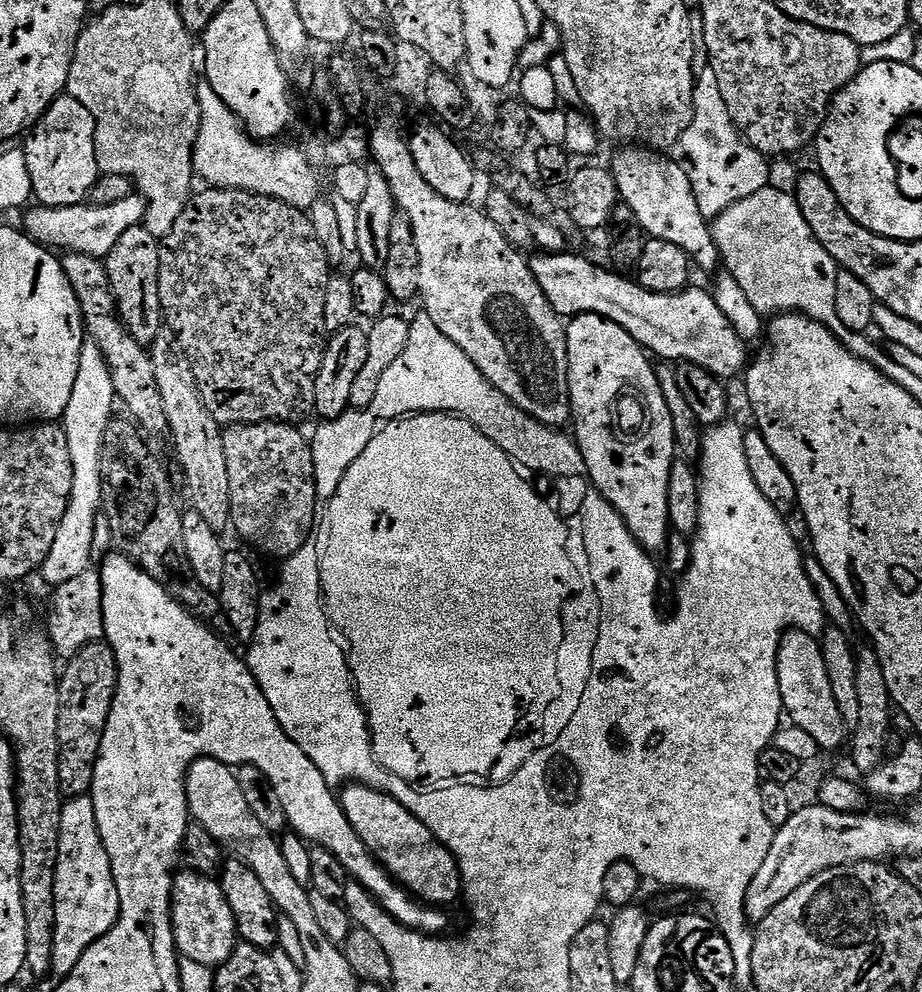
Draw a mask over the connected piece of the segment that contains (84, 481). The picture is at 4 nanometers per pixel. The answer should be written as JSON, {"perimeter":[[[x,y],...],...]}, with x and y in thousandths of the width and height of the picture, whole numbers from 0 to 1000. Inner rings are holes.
{"perimeter":[[[92,342],[89,357],[85,361],[85,381],[80,381],[80,397],[76,397],[76,409],[72,409],[67,424],[72,446],[76,446],[80,494],[67,522],[63,542],[59,542],[59,550],[46,574],[46,580],[53,585],[53,590],[76,587],[76,583],[85,583],[85,579],[97,576],[100,547],[104,544],[104,515],[111,512],[113,495],[111,450],[117,426],[124,421],[121,410],[127,410],[127,407],[124,381],[119,381],[119,369],[115,369],[115,361],[104,346]]]}

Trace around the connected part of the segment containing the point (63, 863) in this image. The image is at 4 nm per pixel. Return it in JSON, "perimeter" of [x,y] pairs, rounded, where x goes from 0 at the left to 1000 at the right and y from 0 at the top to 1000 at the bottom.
{"perimeter":[[[99,801],[85,802],[70,809],[65,853],[68,862],[61,874],[61,963],[56,966],[56,975],[62,981],[73,982],[85,974],[97,954],[116,942],[130,924],[128,893]]]}

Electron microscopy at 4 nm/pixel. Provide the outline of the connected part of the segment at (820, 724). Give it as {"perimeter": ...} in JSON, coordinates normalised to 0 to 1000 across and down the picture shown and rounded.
{"perimeter":[[[855,635],[846,644],[846,654],[842,664],[844,688],[850,716],[862,733],[874,736],[890,756],[907,754],[916,749],[918,735],[915,725],[905,708],[905,696],[900,696],[900,683],[896,680],[896,667],[892,663],[889,645],[876,635]]]}

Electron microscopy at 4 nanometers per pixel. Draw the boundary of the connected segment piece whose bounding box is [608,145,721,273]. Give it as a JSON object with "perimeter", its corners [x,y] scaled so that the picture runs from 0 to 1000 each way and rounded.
{"perimeter":[[[680,146],[671,148],[665,155],[659,169],[670,188],[674,203],[688,212],[693,226],[706,241],[735,248],[745,255],[758,273],[775,275],[780,271],[781,253],[772,238],[770,224],[757,210],[744,173],[730,158],[701,147]]]}

